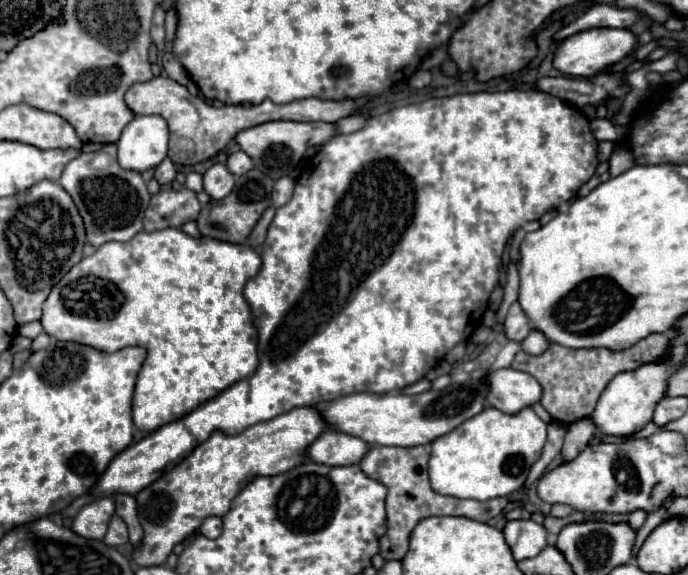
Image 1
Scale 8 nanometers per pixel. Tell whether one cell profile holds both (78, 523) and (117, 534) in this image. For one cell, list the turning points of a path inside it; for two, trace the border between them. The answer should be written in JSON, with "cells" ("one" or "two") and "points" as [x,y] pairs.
{"cells":"two","points":[[102,540],[105,537],[105,534],[107,533],[111,518],[114,515],[116,515]]}

